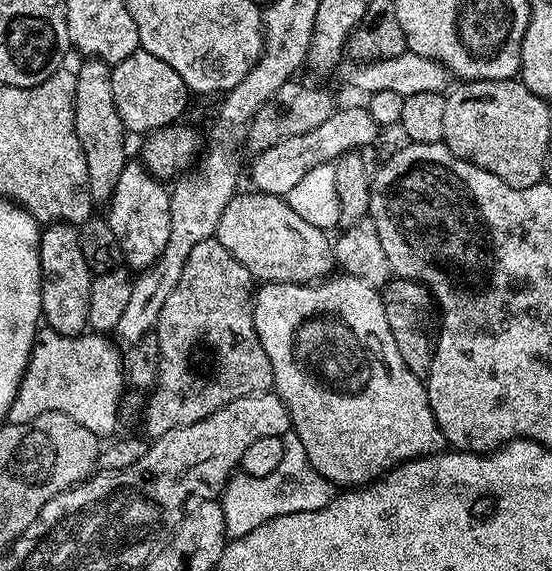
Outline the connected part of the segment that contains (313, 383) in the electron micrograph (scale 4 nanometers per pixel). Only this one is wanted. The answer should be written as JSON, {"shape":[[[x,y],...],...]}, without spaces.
{"shape":[[[335,276],[312,284],[262,284],[253,299],[253,318],[271,359],[273,389],[289,408],[292,432],[303,439],[307,459],[334,486],[364,487],[382,480],[396,465],[442,452],[447,442],[429,406],[424,380],[403,363],[395,347],[382,294],[363,279]]]}

